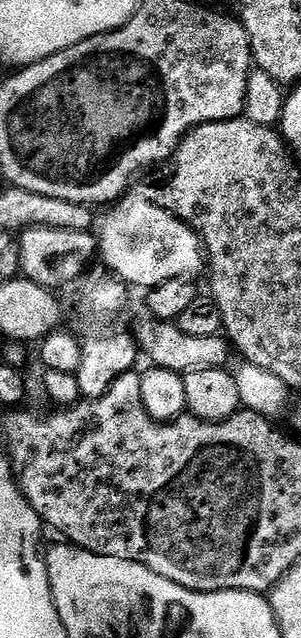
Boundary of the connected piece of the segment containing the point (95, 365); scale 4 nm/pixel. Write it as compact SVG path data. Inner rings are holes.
M103 267L66 280L60 290L62 308L81 319L82 327L87 330L80 338L80 364L76 371L81 397L86 400L101 398L120 375L136 366L134 363L139 358L136 338L111 326L127 303L127 292L126 284Z

